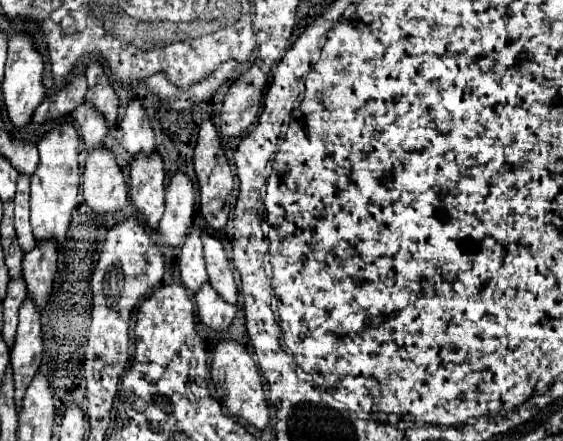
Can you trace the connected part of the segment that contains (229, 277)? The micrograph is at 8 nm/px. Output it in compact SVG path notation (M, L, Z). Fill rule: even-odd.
M208 231L202 233L202 243L204 243L204 255L206 255L206 271L210 277L210 285L222 295L228 303L236 303L238 297L238 287L230 269L230 261L226 257L224 245L220 239Z

